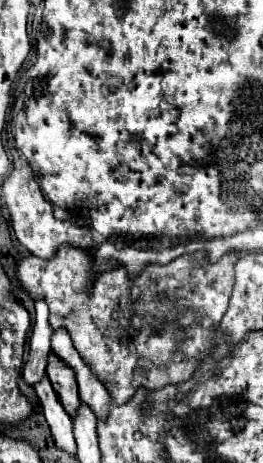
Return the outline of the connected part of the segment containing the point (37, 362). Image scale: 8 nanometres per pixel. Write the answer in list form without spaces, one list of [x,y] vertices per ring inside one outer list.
[[[38,298],[28,362],[24,364],[24,372],[22,372],[24,380],[30,386],[34,386],[42,378],[42,374],[46,372],[46,358],[50,354],[50,334],[52,334],[52,326],[48,322],[48,306],[46,306],[44,298]]]

